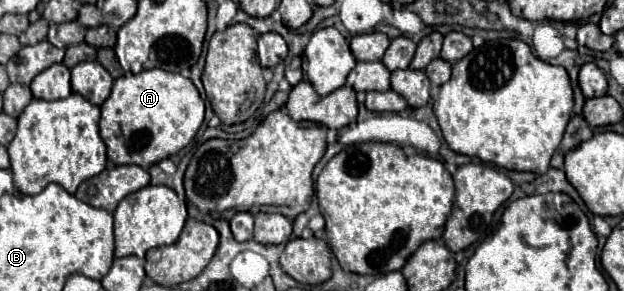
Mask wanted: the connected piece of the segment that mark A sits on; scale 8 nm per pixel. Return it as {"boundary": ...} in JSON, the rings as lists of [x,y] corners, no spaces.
{"boundary":[[[148,69],[138,75],[124,73],[114,81],[110,97],[102,103],[100,137],[114,165],[134,163],[148,169],[184,149],[194,139],[204,118],[205,101],[194,83],[180,73],[164,69]]]}

